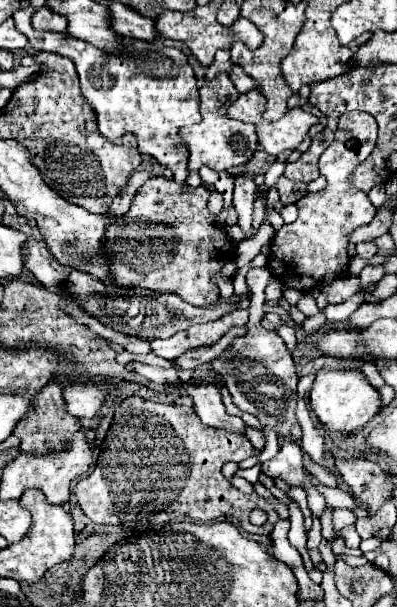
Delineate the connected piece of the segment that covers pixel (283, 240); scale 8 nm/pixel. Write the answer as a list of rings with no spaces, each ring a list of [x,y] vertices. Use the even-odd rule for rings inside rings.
[[[348,112],[340,116],[334,142],[320,156],[320,172],[328,180],[326,192],[308,194],[296,206],[300,210],[298,220],[280,228],[271,243],[268,256],[268,268],[272,274],[286,284],[288,288],[310,292],[320,286],[328,274],[348,276],[348,236],[364,224],[370,224],[376,216],[376,210],[364,192],[358,192],[350,186],[348,176],[352,170],[364,162],[376,144],[376,120],[368,112]],[[352,140],[356,140],[356,146]]]

